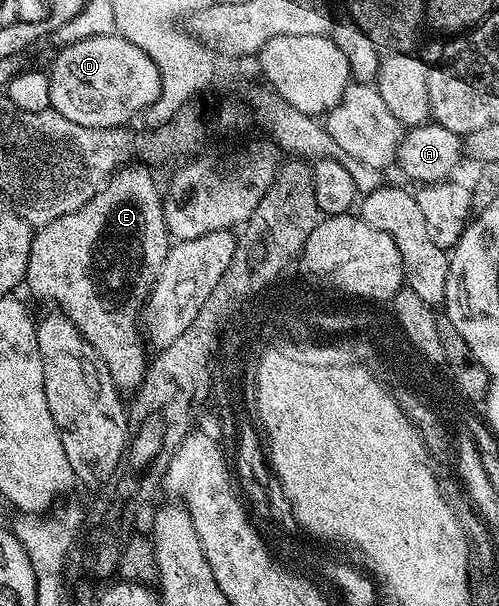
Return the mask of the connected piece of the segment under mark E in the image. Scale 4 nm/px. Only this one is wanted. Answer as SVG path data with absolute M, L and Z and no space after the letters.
M126 164L115 170L104 188L91 196L83 208L51 220L34 233L24 281L35 297L53 302L49 304L73 321L95 352L99 352L113 383L122 392L136 391L145 379L147 346L139 333L139 315L171 245L171 235L165 229L162 191L157 191L156 180L143 167L133 165Z

